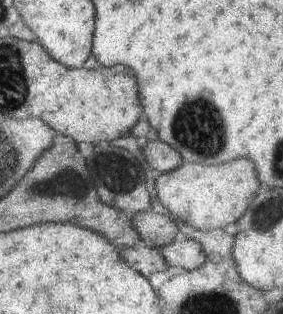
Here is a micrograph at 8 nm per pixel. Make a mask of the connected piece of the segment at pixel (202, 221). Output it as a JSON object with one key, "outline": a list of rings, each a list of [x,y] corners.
{"outline":[[[234,160],[222,166],[184,164],[180,168],[156,175],[155,190],[160,203],[176,220],[198,230],[220,230],[237,224],[256,200],[262,182],[258,180],[252,160]]]}

